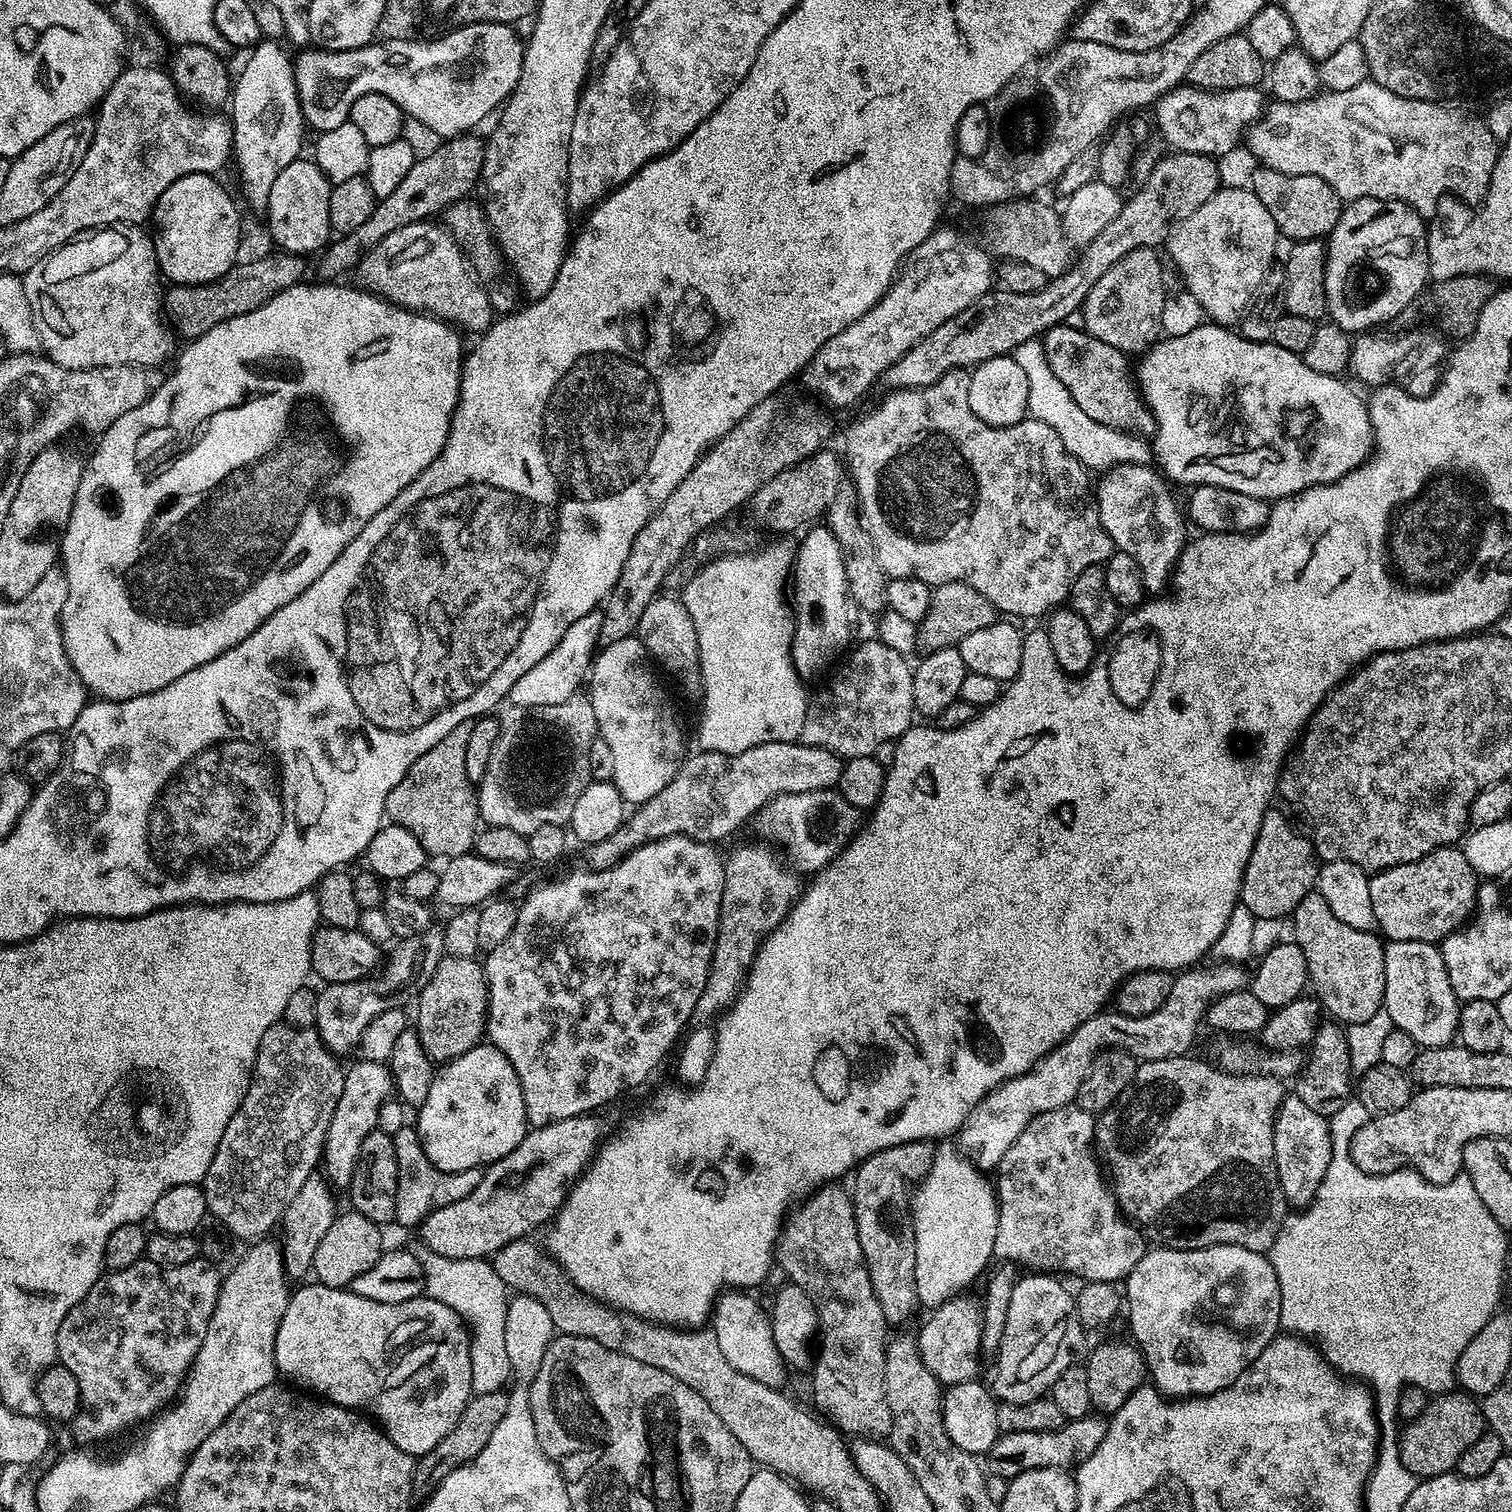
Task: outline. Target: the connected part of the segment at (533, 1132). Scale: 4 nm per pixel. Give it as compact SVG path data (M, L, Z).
M589 1114L562 1118L558 1122L550 1122L541 1128L532 1126L525 1132L522 1142L510 1150L502 1158L487 1165L482 1171L482 1182L466 1194L466 1198L458 1198L458 1202L450 1202L450 1206L442 1206L434 1210L419 1225L418 1233L424 1239L424 1248L429 1252L446 1258L470 1258L483 1260L495 1256L496 1251L515 1240L523 1240L533 1235L539 1224L545 1225L555 1217L556 1212L564 1204L568 1190L576 1183L576 1179L584 1173L584 1169L592 1162L597 1148L605 1139L606 1131L600 1125L599 1115Z

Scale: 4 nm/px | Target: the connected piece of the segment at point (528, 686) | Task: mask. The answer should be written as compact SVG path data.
M586 615L571 623L570 629L566 630L558 646L550 654L546 654L536 666L522 674L517 682L514 682L508 695L509 703L513 707L518 705L560 705L567 698L577 695L589 673L597 651L601 626L602 622L588 624Z

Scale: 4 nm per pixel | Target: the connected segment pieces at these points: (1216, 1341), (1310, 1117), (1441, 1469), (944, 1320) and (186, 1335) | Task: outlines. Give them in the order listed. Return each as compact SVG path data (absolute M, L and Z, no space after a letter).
M1233 1244L1190 1250L1156 1246L1145 1251L1126 1279L1126 1316L1128 1312L1131 1339L1144 1356L1144 1366L1151 1383L1165 1397L1209 1396L1230 1386L1278 1334L1280 1287L1272 1261L1265 1253Z
M1295 1094L1285 1095L1275 1118L1274 1154L1276 1184L1291 1207L1302 1210L1317 1194L1332 1157L1332 1139L1327 1117L1311 1110Z
M1463 1390L1445 1391L1429 1399L1426 1410L1418 1418L1407 1421L1399 1433L1402 1466L1417 1478L1447 1476L1455 1469L1458 1458L1478 1442L1486 1430L1484 1409Z
M969 1294L952 1296L946 1302L927 1313L928 1321L921 1326L916 1336L918 1350L922 1354L922 1362L926 1362L926 1370L934 1374L941 1385L964 1384L968 1380L979 1377L982 1355L983 1314L981 1301Z
M145 1258L134 1266L126 1266L126 1270L105 1271L98 1283L86 1294L86 1298L82 1298L82 1302L75 1304L70 1310L70 1314L66 1314L66 1318L62 1318L62 1326L58 1326L58 1338L56 1339L56 1358L59 1363L66 1366L66 1370L70 1370L70 1374L74 1374L74 1382L78 1382L80 1408L76 1412L76 1417L70 1422L70 1428L72 1428L73 1434L84 1443L81 1445L92 1446L88 1444L96 1444L99 1440L108 1440L111 1436L116 1436L119 1432L134 1427L135 1424L141 1423L140 1425L143 1425L153 1416L163 1412L177 1399L187 1374L192 1369L194 1358L202 1346L202 1338L206 1338L206 1330L210 1326L214 1306L220 1297L222 1272L219 1272L212 1264L215 1263L198 1258L194 1262L186 1262L186 1266L160 1268Z

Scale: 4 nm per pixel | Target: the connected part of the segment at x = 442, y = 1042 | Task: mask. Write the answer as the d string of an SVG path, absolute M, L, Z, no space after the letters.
M445 956L420 991L416 1031L423 1048L435 1063L448 1063L481 1043L487 1029L488 982L483 965L475 957Z

